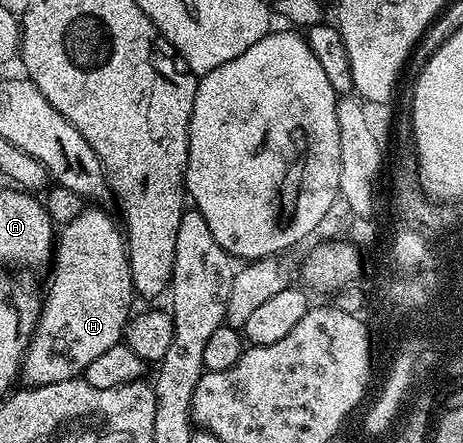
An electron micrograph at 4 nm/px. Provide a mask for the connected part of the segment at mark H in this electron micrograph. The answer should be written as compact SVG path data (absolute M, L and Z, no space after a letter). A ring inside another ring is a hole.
M86 206L69 224L60 229L55 240L55 265L53 286L44 295L41 317L29 337L29 349L21 360L20 379L28 387L38 388L55 382L78 379L99 354L111 350L111 346L122 343L125 326L134 311L133 279L129 265L129 249L123 228L112 220L101 206Z

